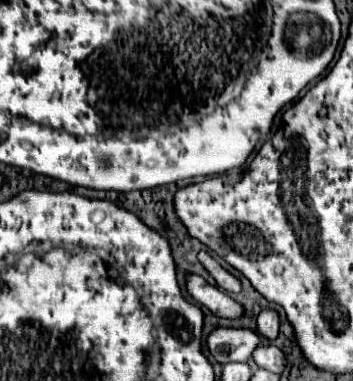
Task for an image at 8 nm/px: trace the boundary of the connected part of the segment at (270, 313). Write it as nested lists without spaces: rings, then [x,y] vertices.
[[[263,310],[257,316],[257,328],[265,338],[277,338],[279,334],[279,314],[275,310]]]

